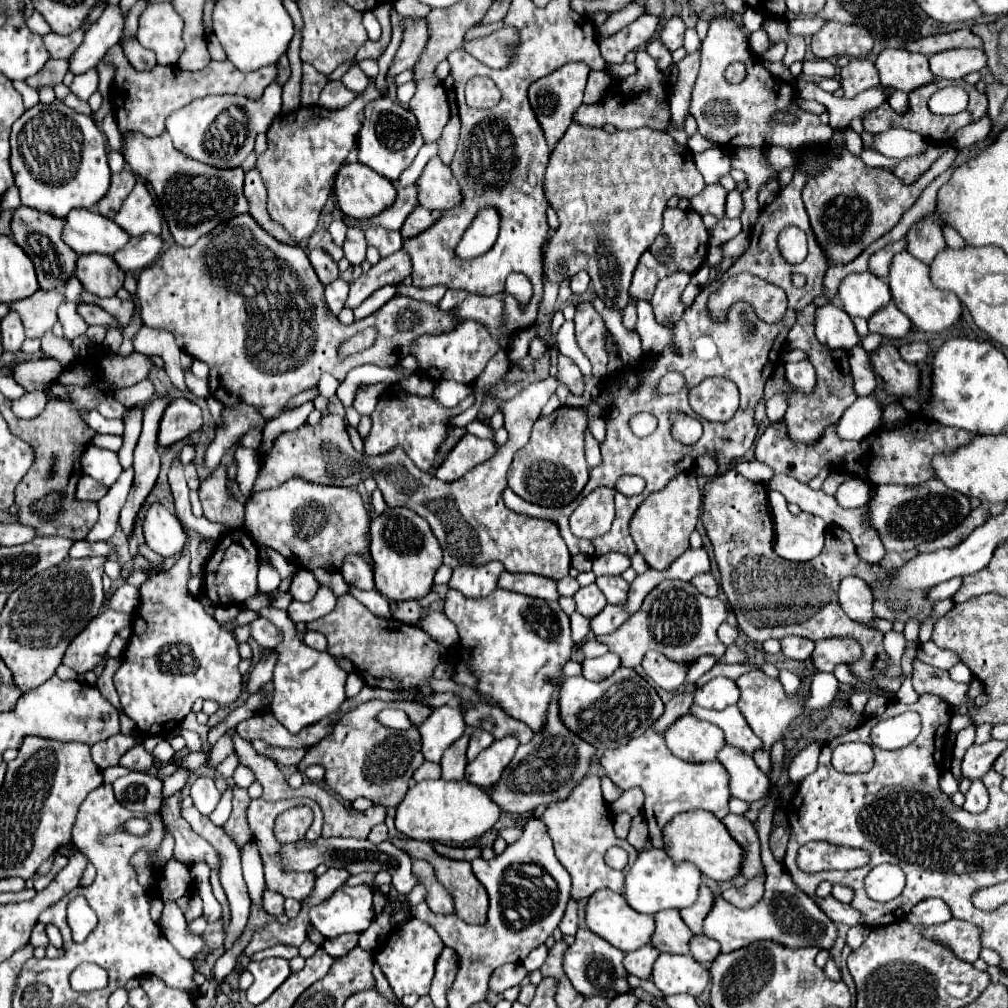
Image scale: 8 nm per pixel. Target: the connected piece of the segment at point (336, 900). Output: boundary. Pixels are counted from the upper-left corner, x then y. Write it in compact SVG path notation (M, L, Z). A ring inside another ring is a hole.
M342 885L330 899L310 907L308 917L312 927L326 939L334 939L342 933L362 933L370 927L374 917L372 889L368 885Z

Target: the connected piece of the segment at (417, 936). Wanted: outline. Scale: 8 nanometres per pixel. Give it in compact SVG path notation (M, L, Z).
M410 917L405 924L392 930L388 940L376 952L374 960L382 967L382 973L398 999L408 993L428 995L430 983L434 977L436 959L442 953L442 949L444 949L444 943L440 935L434 931L434 927L430 927L430 923L422 923L420 919Z

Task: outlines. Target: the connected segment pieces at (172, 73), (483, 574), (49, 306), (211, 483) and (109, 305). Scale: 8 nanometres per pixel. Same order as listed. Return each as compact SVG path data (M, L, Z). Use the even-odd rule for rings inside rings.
M114 45L106 57L106 63L116 65L114 77L114 105L116 105L116 121L120 131L140 131L146 135L160 135L164 131L166 117L192 103L194 99L202 99L208 95L242 95L246 99L260 99L264 89L276 79L276 65L262 67L252 73L238 71L230 61L210 61L202 71L182 71L180 67L162 67L156 65L152 71L136 71L130 67L128 59L120 45Z
M486 563L486 567L458 567L448 583L450 589L460 591L466 597L480 599L496 589L498 575L502 573L502 563Z
M36 291L30 299L14 301L10 309L18 311L26 329L26 337L42 337L58 321L56 309L64 301L64 295L58 291Z
M220 465L198 490L203 516L222 523L228 531L244 527L244 503L232 499L226 491L227 467Z
M86 291L82 293L82 299L84 299L84 303L102 305L104 311L110 311L110 315L114 315L122 327L130 325L132 317L134 317L134 303L132 303L132 301L122 301L122 299L118 299L118 297L98 299L98 297L94 297L94 295L86 293Z

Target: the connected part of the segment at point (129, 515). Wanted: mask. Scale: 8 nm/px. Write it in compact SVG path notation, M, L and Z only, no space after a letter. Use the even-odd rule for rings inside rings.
M156 399L144 409L144 427L142 427L142 435L140 435L140 441L134 451L136 475L134 475L134 483L132 483L130 495L126 499L126 505L120 511L120 527L128 537L134 531L134 523L136 523L136 515L138 515L140 507L144 505L148 493L152 491L152 487L156 485L156 479L158 479L158 471L160 471L160 457L156 451L158 427L160 427L162 411L166 409L168 403L170 403L170 399Z

